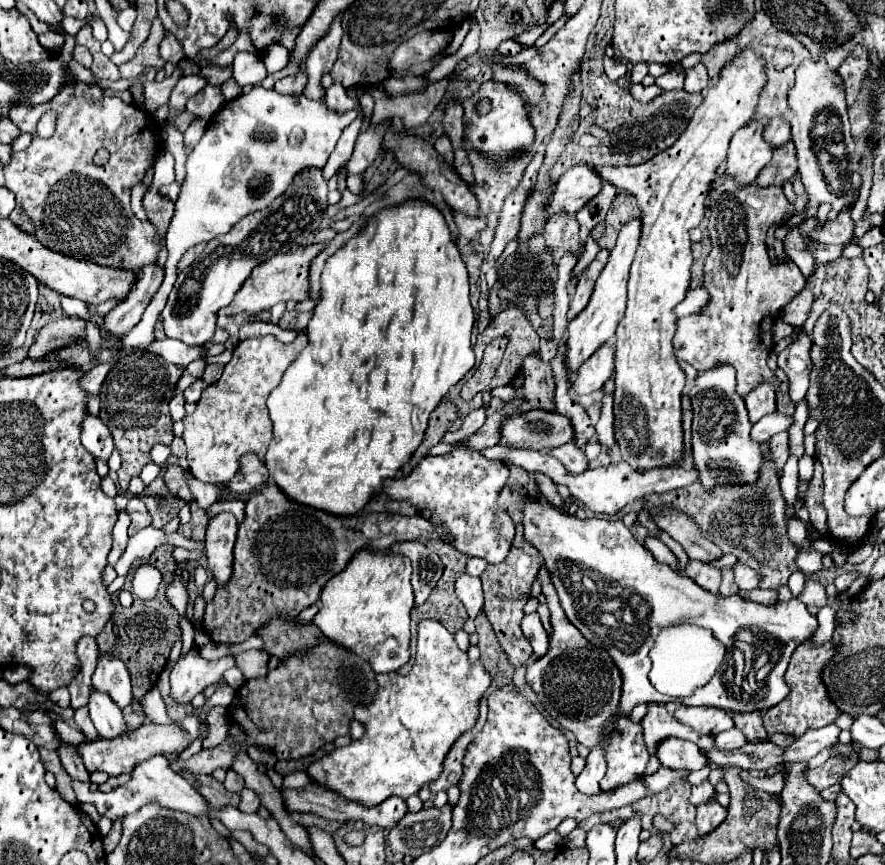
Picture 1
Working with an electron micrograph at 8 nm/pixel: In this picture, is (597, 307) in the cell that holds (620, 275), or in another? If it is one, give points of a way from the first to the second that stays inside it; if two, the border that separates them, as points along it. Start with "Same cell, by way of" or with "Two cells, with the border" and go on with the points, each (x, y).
Same cell, by way of (608, 291)

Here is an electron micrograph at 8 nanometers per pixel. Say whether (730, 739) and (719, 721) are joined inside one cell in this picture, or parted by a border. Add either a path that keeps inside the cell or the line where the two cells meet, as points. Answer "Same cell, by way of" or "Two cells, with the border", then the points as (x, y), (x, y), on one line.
Two cells, with the border (715, 737), (718, 734), (720, 734), (720, 732), (725, 732), (726, 730), (731, 730), (733, 727), (735, 727)

